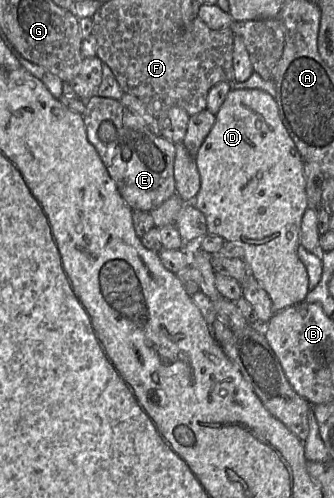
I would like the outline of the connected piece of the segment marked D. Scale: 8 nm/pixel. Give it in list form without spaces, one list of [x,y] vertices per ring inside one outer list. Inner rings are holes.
[[[231,89],[194,159],[200,176],[200,189],[192,203],[204,214],[207,233],[242,246],[244,261],[268,293],[274,313],[305,301],[309,278],[297,254],[302,217],[308,208],[305,162],[282,123],[275,98],[260,89]]]

